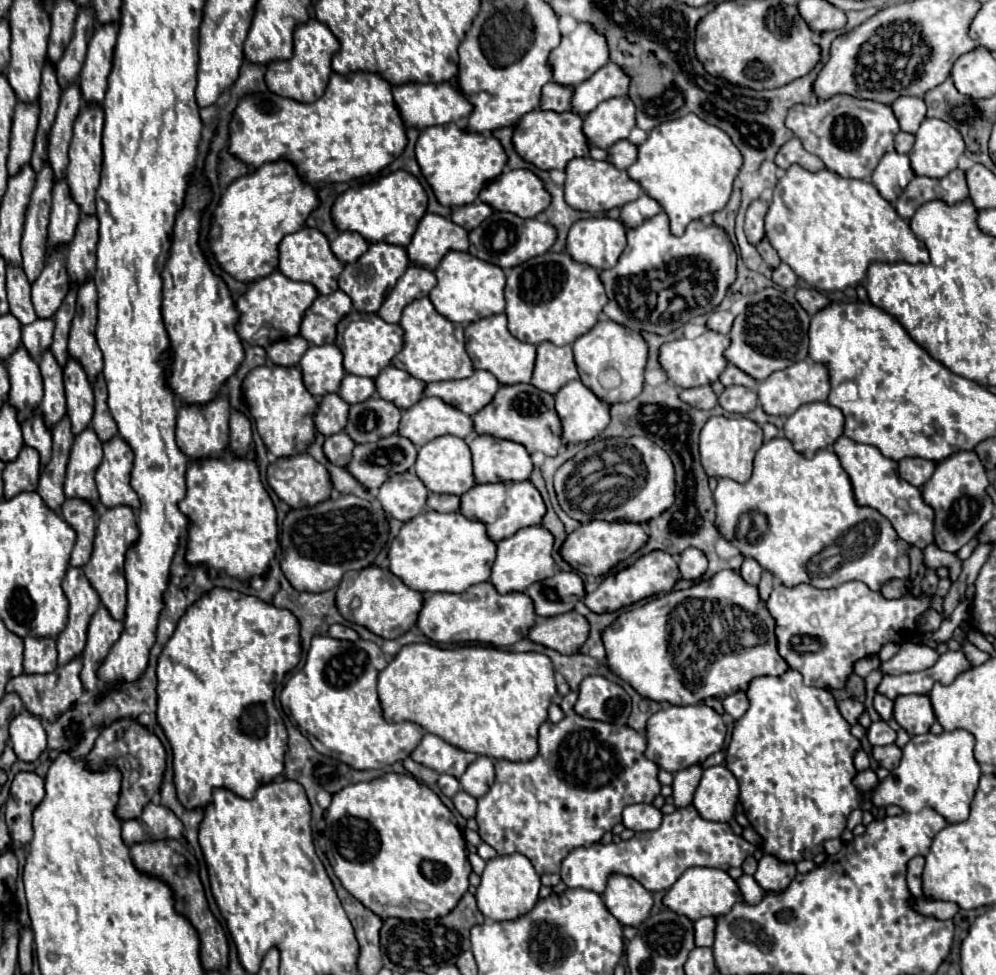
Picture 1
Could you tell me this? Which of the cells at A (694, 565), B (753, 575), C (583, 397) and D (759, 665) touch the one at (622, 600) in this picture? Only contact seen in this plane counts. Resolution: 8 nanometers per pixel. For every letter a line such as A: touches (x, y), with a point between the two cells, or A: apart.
A: touches (678, 567)
B: apart
C: apart
D: touches (663, 592)

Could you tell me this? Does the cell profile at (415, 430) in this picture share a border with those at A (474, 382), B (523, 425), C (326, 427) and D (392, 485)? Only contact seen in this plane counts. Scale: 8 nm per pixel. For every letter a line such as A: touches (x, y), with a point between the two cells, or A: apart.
A: touches (449, 405)
B: touches (473, 424)
C: apart
D: apart

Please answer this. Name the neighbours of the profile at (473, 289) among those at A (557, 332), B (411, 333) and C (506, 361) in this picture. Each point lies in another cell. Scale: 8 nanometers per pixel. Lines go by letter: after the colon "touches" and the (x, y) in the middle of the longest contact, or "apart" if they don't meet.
A: touches (504, 291)
B: touches (441, 313)
C: touches (485, 317)

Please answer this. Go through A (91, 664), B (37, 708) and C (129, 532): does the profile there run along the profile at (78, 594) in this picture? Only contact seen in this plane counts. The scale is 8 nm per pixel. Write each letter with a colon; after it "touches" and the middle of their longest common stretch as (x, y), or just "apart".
A: touches (87, 630)
B: touches (69, 660)
C: touches (92, 585)

